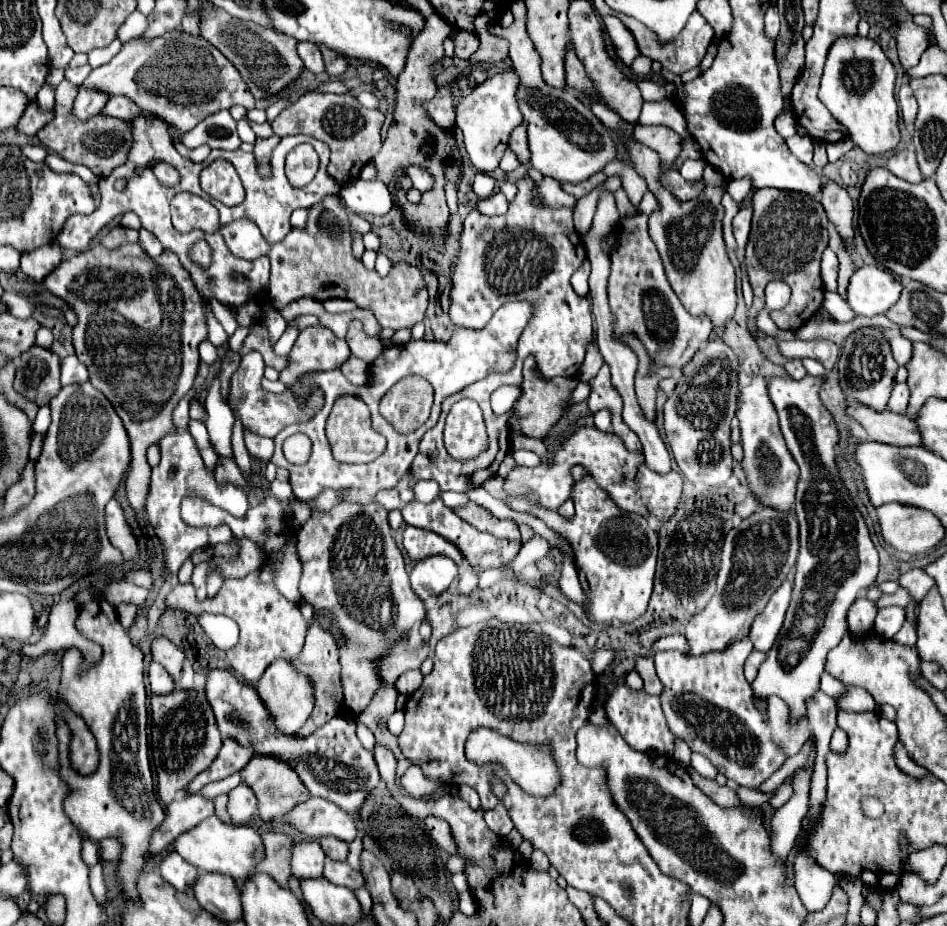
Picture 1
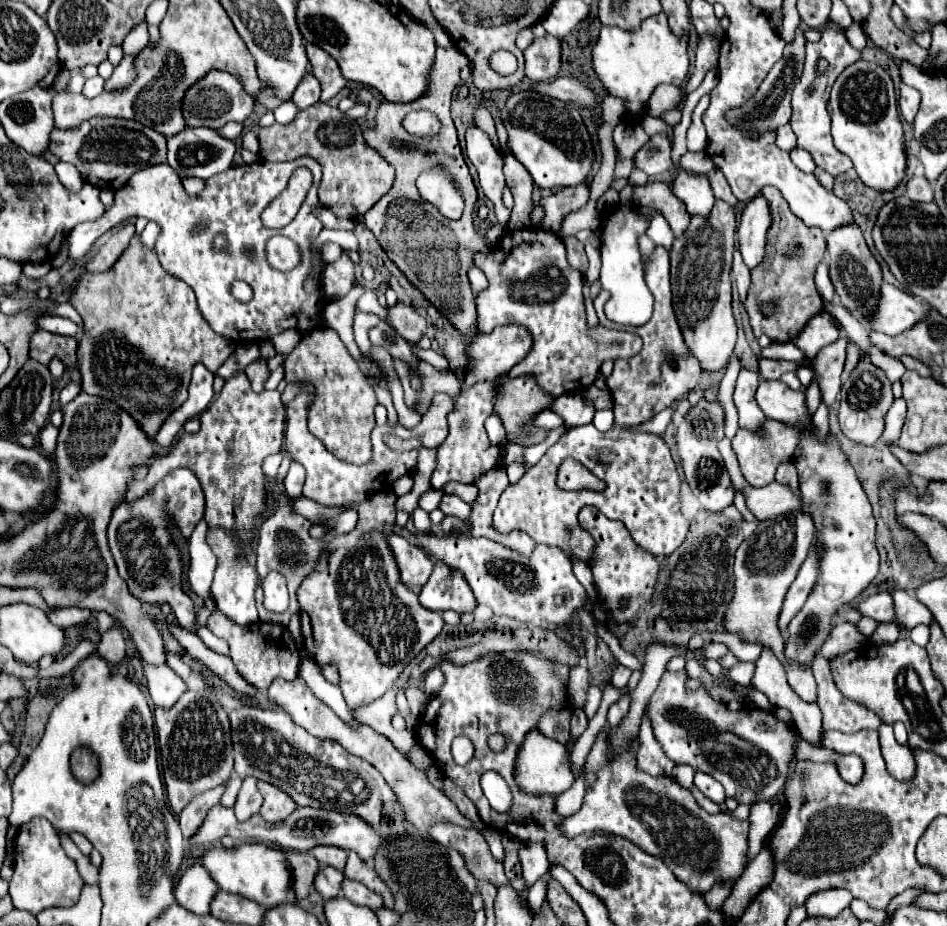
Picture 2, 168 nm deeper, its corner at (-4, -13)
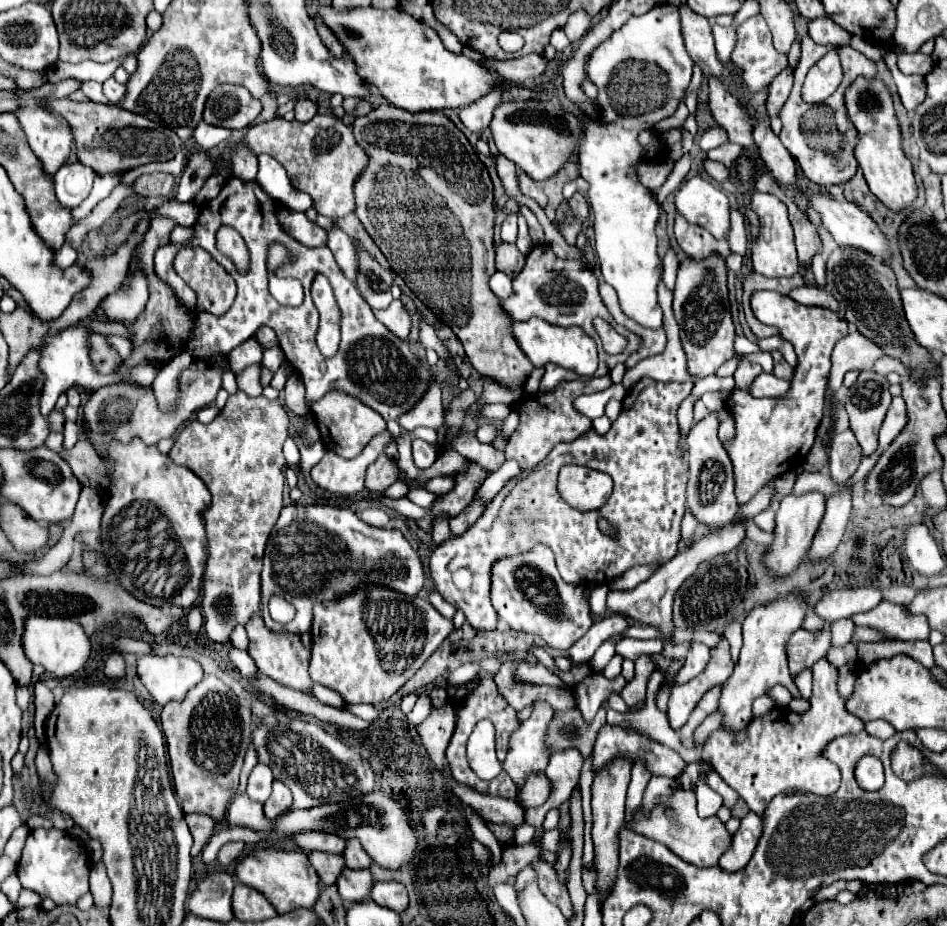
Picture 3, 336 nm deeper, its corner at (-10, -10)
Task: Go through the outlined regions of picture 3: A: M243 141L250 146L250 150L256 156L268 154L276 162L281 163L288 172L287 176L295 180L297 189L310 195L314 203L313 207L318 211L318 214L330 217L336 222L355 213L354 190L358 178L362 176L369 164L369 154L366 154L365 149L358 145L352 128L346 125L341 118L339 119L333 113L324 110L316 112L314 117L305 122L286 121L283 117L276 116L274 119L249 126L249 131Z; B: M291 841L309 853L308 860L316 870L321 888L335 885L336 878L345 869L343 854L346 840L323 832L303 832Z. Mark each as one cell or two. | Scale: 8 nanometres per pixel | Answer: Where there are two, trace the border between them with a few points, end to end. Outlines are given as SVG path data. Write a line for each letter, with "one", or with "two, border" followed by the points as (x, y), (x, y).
A: one
B: two, border (309, 854), (313, 850), (321, 850), (342, 856)

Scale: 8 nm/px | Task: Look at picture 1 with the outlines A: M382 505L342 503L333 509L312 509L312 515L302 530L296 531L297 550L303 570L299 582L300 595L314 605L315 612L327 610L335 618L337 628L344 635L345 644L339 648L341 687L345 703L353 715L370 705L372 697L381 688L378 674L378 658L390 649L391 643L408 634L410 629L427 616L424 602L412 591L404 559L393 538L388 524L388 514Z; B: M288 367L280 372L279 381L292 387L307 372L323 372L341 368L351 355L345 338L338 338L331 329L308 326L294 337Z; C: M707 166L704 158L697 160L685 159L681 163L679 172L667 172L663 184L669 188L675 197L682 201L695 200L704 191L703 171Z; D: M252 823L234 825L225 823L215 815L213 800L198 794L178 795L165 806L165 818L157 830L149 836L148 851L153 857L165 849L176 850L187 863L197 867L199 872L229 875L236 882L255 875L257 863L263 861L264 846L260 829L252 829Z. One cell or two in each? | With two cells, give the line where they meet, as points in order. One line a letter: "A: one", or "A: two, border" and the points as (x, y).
A: one
B: one
C: two, border (679, 171), (688, 180), (701, 178)
D: two, border (214, 814), (212, 813), (189, 830), (181, 833), (170, 844), (171, 846)

